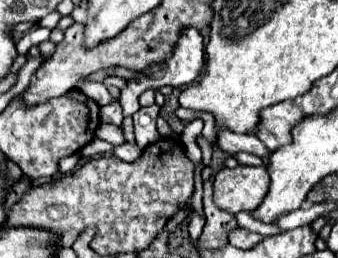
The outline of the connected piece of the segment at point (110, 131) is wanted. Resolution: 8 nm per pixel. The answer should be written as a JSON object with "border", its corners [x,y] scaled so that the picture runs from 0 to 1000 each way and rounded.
{"border":[[[302,477],[296,500],[284,500],[284,531],[308,539],[308,547],[320,547],[331,562],[361,562],[373,547],[361,492],[343,492],[331,477]]]}

